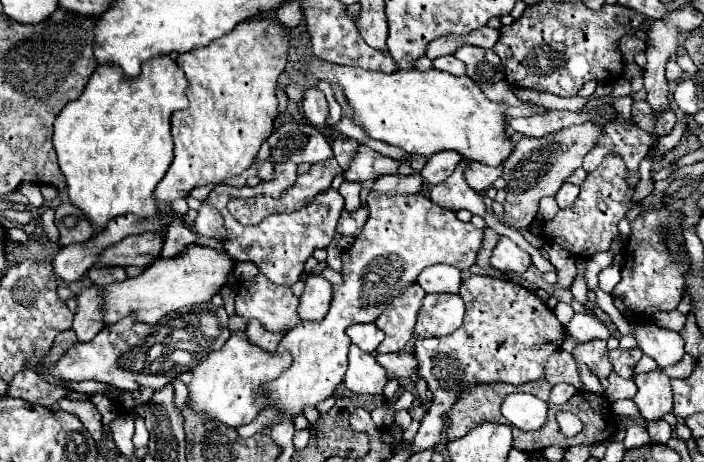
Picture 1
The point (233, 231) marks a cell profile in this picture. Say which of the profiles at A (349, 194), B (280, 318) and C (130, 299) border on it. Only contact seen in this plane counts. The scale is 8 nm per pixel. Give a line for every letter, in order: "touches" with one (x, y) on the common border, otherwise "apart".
A: touches (342, 198)
B: touches (272, 281)
C: touches (230, 255)

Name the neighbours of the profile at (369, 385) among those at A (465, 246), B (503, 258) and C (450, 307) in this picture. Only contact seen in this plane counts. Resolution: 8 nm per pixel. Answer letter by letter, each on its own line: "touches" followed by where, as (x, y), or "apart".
A: touches (347, 364)
B: apart
C: apart

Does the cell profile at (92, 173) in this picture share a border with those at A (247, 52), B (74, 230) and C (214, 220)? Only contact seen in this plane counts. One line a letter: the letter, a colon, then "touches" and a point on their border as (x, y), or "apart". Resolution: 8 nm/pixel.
A: touches (170, 127)
B: touches (82, 213)
C: apart

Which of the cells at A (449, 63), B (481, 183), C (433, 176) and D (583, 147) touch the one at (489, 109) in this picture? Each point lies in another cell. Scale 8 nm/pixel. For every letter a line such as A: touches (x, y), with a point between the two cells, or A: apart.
A: touches (449, 72)
B: touches (486, 164)
C: touches (448, 150)
D: touches (511, 152)

